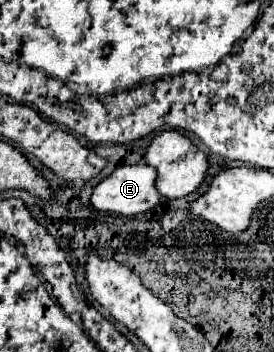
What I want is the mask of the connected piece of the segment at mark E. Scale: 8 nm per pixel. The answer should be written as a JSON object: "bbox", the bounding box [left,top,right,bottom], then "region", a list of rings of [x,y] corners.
{"bbox":[90,164,168,216],"region":[[[148,164],[118,166],[112,174],[108,174],[92,188],[92,196],[90,196],[90,204],[96,210],[108,212],[108,214],[120,214],[120,216],[142,214],[166,200],[168,198],[162,198],[162,194],[158,194],[158,190],[154,188],[154,168],[150,168]]]}

